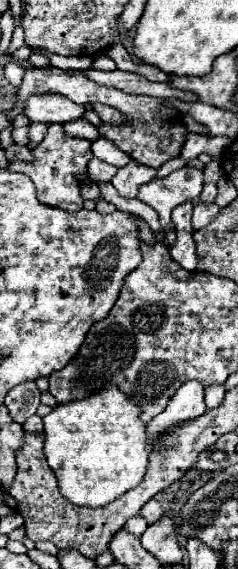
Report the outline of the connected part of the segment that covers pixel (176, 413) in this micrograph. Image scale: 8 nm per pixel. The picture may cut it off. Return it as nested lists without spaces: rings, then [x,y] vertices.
[[[188,380],[178,388],[178,392],[170,398],[166,410],[158,414],[148,424],[148,446],[152,448],[154,440],[168,430],[170,426],[176,426],[186,420],[198,418],[206,410],[204,406],[204,386],[198,384],[198,380]]]

